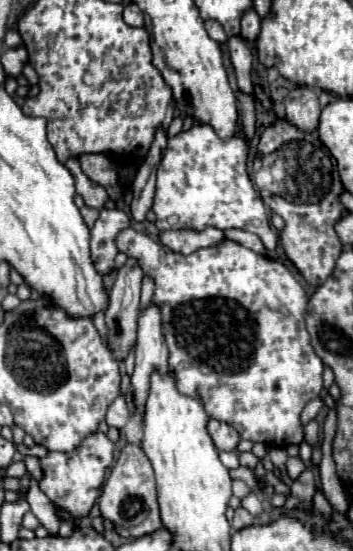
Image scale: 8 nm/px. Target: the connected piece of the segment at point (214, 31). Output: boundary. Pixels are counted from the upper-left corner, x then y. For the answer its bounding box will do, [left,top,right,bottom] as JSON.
[205,20,227,44]

